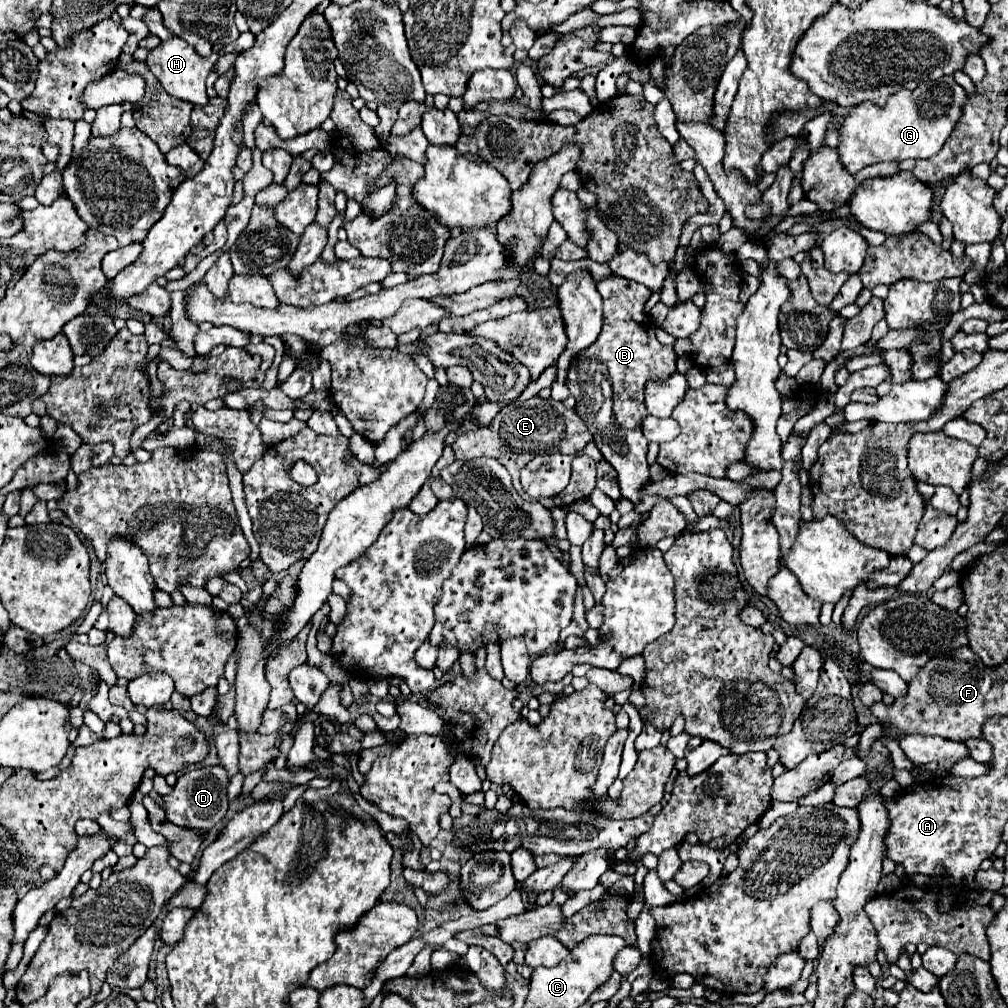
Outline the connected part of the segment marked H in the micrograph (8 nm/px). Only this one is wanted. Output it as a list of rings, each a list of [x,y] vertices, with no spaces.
[[[173,37],[169,41],[163,41],[157,49],[151,49],[151,53],[147,57],[147,67],[151,69],[151,73],[159,79],[159,83],[171,97],[189,101],[193,105],[207,105],[209,97],[207,97],[207,89],[205,89],[205,81],[207,81],[207,75],[211,73],[213,65],[217,63],[217,57],[219,55],[211,55],[211,57],[203,59],[193,51],[193,47],[187,41]]]

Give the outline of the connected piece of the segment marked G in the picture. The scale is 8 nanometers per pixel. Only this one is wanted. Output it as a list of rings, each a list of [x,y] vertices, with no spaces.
[[[951,77],[921,83],[915,91],[893,93],[883,107],[867,101],[857,105],[841,125],[839,155],[847,171],[857,173],[867,165],[879,161],[903,161],[903,159],[927,159],[941,151],[943,143],[951,135],[959,115],[967,103],[965,89]]]

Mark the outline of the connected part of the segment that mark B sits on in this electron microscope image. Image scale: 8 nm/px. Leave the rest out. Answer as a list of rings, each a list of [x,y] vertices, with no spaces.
[[[609,277],[599,281],[603,295],[605,325],[599,339],[581,351],[569,367],[567,387],[577,399],[575,411],[593,433],[603,457],[615,467],[621,495],[633,505],[641,501],[645,485],[651,481],[647,463],[647,439],[643,437],[641,423],[647,415],[643,403],[643,387],[647,379],[665,379],[675,371],[677,353],[673,345],[661,345],[655,337],[655,325],[643,315],[643,305],[651,297],[645,285],[629,279]]]

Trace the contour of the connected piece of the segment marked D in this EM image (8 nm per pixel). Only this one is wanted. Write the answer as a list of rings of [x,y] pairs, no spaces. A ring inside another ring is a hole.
[[[221,765],[213,767],[201,767],[187,771],[181,775],[169,795],[163,795],[163,809],[167,813],[167,819],[179,827],[189,827],[189,829],[213,829],[227,813],[229,803],[227,803],[227,773],[223,771]]]

